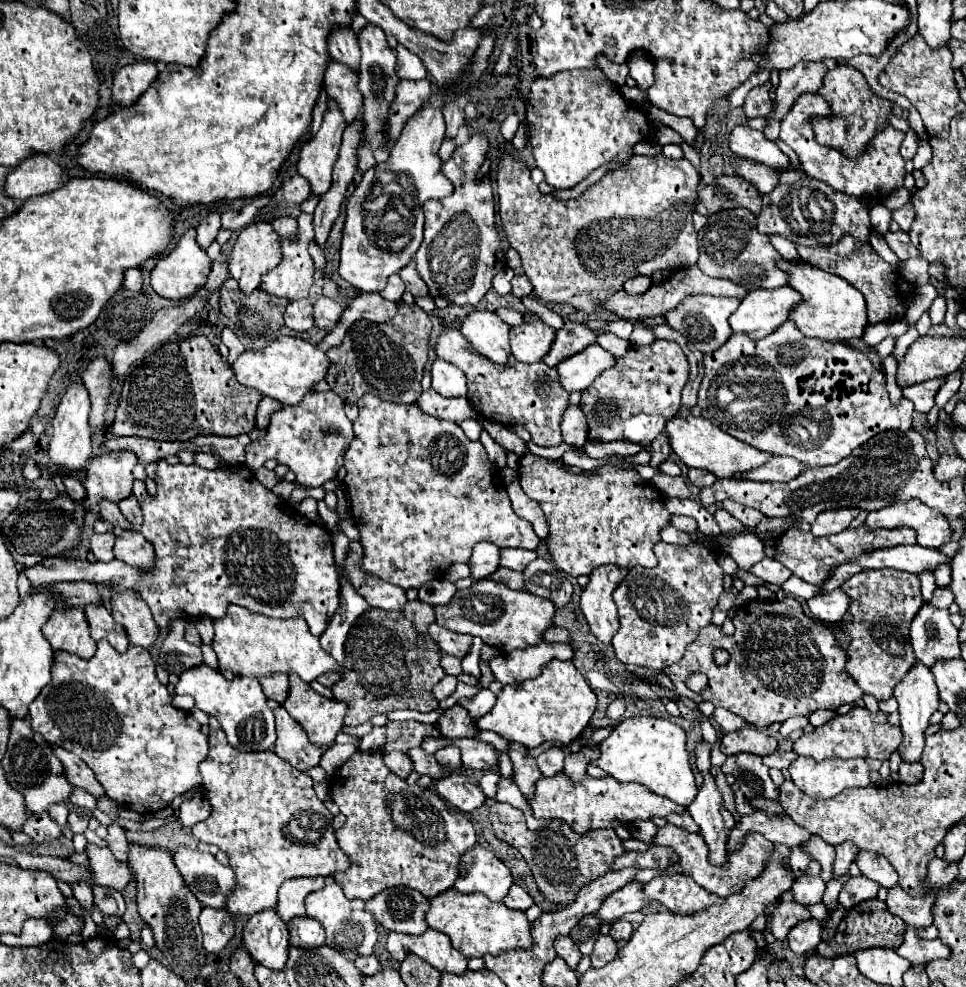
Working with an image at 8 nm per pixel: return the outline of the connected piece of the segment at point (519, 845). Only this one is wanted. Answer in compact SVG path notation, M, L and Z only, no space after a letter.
M508 803L492 805L488 819L492 823L494 835L522 853L522 857L532 869L538 889L544 893L548 901L552 901L558 907L570 905L572 897L576 897L580 887L584 887L588 881L594 881L594 877L604 875L608 871L608 865L612 865L612 861L620 853L624 853L622 839L614 833L614 829L592 829L580 835L572 831L568 823L552 819L540 831L530 831L526 827L524 813Z

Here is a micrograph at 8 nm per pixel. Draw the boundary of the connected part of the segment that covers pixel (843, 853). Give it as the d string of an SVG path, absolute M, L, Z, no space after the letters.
M842 843L842 845L836 845L836 861L834 861L834 867L832 867L832 877L838 879L842 875L848 873L848 867L850 863L854 861L858 849L854 845L848 845L848 843Z

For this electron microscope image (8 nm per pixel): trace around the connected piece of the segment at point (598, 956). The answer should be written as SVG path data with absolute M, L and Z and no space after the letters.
M598 935L594 943L594 953L592 953L592 967L600 969L606 963L610 963L618 953L618 947L610 935Z

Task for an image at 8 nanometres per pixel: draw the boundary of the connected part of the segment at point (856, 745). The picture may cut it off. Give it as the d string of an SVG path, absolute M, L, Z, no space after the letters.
M858 705L852 707L846 715L836 715L828 723L816 727L812 733L804 733L800 739L794 741L794 751L798 755L808 755L816 761L830 757L840 757L840 759L862 757L862 759L886 761L898 749L900 743L902 743L902 731L900 727L888 723L888 713L884 711L870 713L866 707Z

